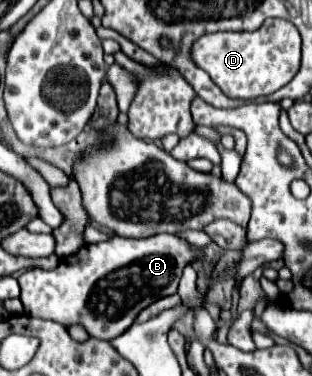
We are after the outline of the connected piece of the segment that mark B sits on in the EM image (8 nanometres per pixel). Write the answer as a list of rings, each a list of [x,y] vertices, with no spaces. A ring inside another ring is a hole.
[[[154,235],[146,239],[126,239],[126,237],[112,237],[102,243],[84,245],[78,253],[66,257],[68,261],[62,261],[56,269],[44,271],[44,269],[28,269],[18,277],[22,295],[20,301],[24,305],[24,313],[34,317],[44,317],[50,321],[58,321],[62,325],[80,323],[86,327],[88,335],[110,341],[116,335],[122,335],[126,331],[136,315],[148,307],[150,303],[168,297],[178,291],[178,281],[182,277],[182,271],[186,265],[192,265],[194,261],[204,261],[206,255],[192,247],[186,239],[178,235]]]

